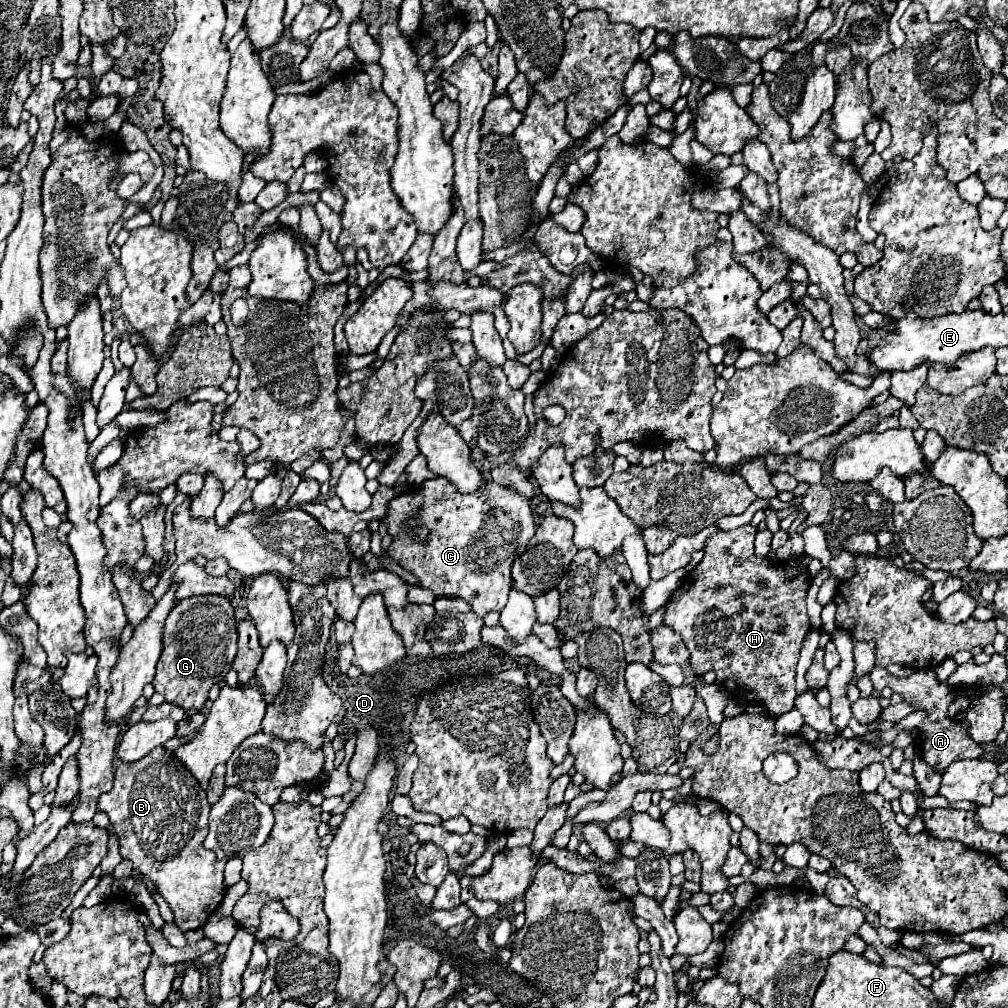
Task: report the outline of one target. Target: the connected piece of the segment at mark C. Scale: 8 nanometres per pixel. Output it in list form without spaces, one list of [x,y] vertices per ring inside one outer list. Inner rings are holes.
[[[436,477],[420,485],[414,485],[414,489],[392,499],[388,515],[394,515],[394,519],[392,517],[384,519],[388,523],[388,533],[392,535],[392,545],[386,551],[386,557],[390,561],[396,561],[402,569],[410,571],[420,581],[422,587],[434,593],[434,597],[464,599],[466,603],[472,605],[472,613],[476,613],[478,617],[484,617],[490,611],[502,611],[502,607],[506,605],[508,593],[512,589],[510,569],[512,569],[514,555],[518,547],[528,543],[528,539],[534,535],[534,529],[536,529],[530,503],[524,497],[492,481],[486,483],[482,493],[462,495],[448,483],[448,479]],[[418,527],[428,529],[426,541],[416,541]]]

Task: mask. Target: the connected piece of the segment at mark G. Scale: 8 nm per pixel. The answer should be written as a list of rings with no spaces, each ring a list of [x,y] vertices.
[[[194,595],[178,601],[164,623],[164,651],[156,667],[154,689],[162,693],[166,701],[186,711],[200,711],[208,699],[210,687],[222,681],[232,669],[236,655],[236,625],[230,599],[224,595]]]

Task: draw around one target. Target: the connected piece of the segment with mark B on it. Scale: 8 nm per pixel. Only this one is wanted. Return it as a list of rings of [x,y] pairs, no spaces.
[[[158,747],[150,751],[150,755],[134,763],[122,763],[116,769],[114,787],[108,793],[100,795],[98,809],[106,811],[112,825],[116,827],[116,835],[120,839],[120,855],[130,859],[146,879],[158,885],[160,895],[166,899],[174,913],[178,929],[200,929],[218,909],[224,897],[224,863],[218,861],[216,855],[202,845],[208,833],[210,803],[206,801],[206,791],[202,791],[198,781],[184,769],[184,765],[174,757],[174,753]]]

